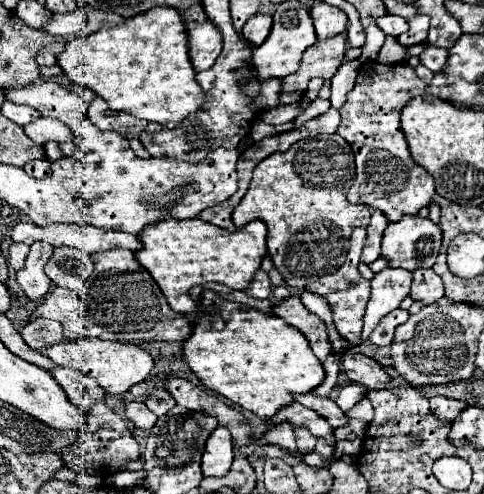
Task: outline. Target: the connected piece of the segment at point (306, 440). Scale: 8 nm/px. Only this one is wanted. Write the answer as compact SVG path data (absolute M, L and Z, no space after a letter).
M305 426L295 428L295 440L297 440L297 446L299 446L299 450L301 450L303 454L313 452L315 442L317 442L317 438L315 438L315 436L305 428Z

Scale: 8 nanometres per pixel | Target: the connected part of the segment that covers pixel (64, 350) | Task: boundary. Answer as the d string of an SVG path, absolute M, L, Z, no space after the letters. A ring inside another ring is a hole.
M97 338L65 340L65 342L49 346L45 350L45 354L59 366L69 366L73 370L79 370L79 372L95 378L97 384L111 396L121 396L131 386L145 382L153 370L153 358L143 348L139 348L135 344L105 342L105 340L97 340Z

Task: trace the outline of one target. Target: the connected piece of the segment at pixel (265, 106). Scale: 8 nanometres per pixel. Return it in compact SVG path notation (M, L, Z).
M269 80L269 84L261 84L261 94L257 96L257 104L261 104L261 110L269 110L277 106L281 94L281 80Z

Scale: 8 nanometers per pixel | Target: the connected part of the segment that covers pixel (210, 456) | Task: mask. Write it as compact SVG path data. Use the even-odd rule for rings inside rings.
M219 426L207 440L203 452L203 474L205 476L225 476L233 462L233 442L231 432Z

